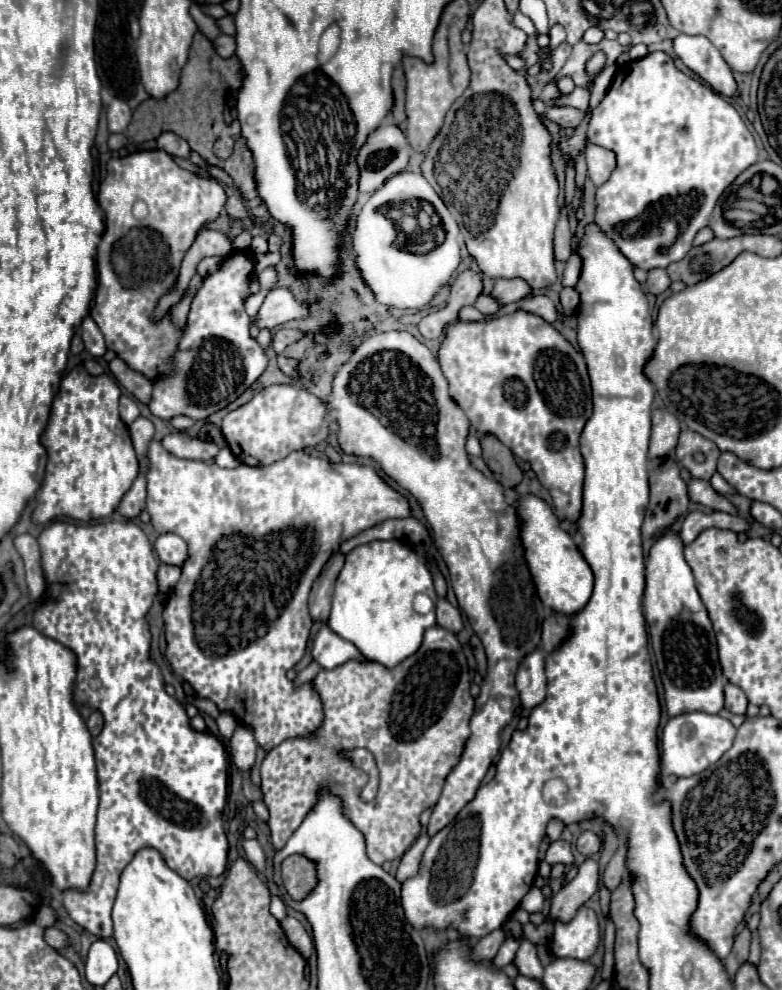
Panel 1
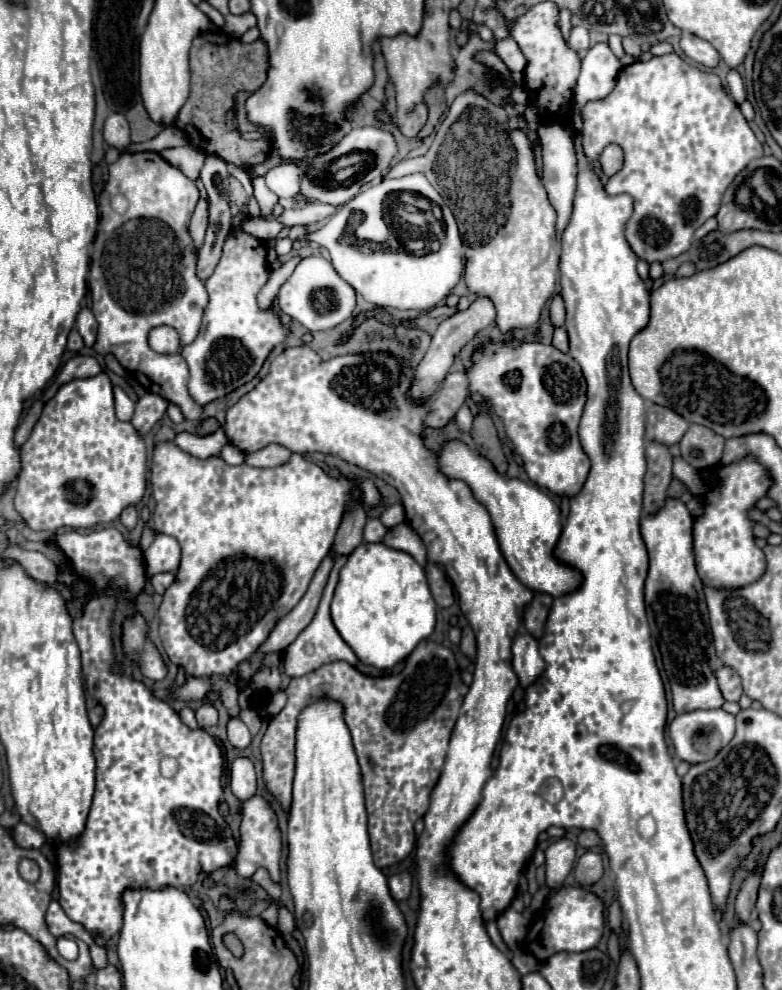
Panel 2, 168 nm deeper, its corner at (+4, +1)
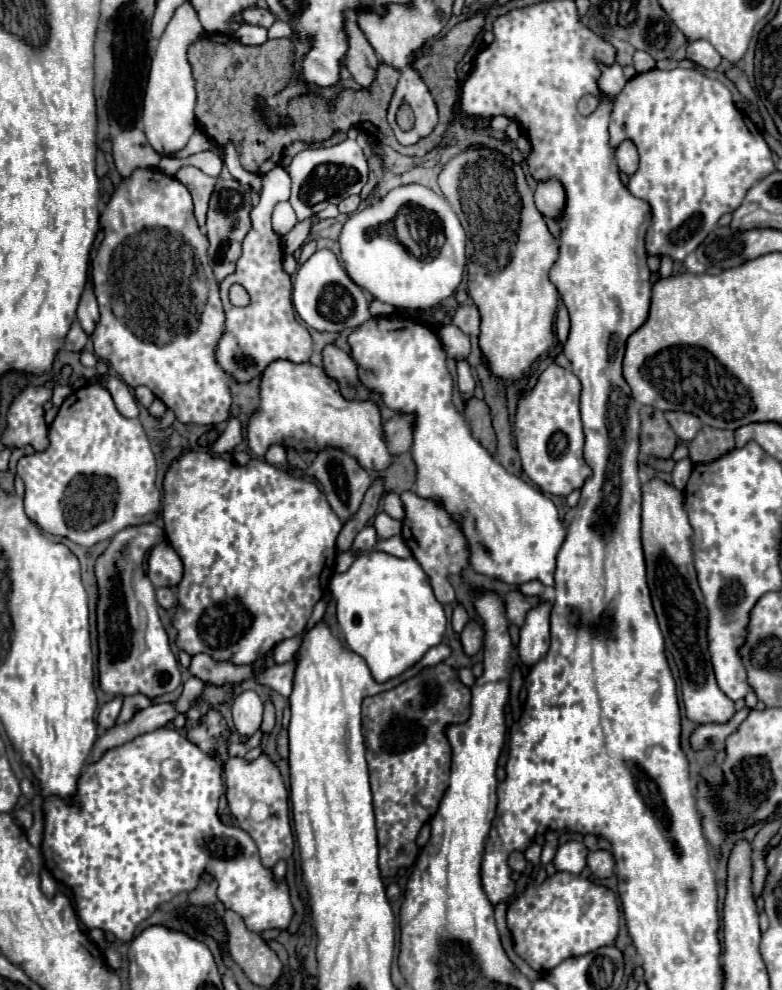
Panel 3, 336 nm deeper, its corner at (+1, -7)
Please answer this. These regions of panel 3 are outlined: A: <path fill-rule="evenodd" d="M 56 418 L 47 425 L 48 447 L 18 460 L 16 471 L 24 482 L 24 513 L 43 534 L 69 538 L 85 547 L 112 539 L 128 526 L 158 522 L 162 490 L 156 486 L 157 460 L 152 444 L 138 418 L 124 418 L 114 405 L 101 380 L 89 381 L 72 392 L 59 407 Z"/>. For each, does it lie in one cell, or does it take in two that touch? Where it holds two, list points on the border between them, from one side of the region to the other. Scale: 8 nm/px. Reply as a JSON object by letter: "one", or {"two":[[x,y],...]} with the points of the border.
{"A":"one"}

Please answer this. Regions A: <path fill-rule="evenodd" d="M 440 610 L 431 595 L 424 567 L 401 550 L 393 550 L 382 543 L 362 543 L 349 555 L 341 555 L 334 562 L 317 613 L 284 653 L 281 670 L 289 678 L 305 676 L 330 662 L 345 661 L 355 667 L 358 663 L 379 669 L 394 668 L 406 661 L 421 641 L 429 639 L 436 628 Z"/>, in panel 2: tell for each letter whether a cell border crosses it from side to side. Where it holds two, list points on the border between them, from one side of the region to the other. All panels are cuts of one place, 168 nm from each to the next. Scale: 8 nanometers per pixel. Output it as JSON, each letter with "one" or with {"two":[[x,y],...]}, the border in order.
{"A":{"two":[[348,555],[338,571],[329,612],[332,624],[340,637],[360,662]]}}

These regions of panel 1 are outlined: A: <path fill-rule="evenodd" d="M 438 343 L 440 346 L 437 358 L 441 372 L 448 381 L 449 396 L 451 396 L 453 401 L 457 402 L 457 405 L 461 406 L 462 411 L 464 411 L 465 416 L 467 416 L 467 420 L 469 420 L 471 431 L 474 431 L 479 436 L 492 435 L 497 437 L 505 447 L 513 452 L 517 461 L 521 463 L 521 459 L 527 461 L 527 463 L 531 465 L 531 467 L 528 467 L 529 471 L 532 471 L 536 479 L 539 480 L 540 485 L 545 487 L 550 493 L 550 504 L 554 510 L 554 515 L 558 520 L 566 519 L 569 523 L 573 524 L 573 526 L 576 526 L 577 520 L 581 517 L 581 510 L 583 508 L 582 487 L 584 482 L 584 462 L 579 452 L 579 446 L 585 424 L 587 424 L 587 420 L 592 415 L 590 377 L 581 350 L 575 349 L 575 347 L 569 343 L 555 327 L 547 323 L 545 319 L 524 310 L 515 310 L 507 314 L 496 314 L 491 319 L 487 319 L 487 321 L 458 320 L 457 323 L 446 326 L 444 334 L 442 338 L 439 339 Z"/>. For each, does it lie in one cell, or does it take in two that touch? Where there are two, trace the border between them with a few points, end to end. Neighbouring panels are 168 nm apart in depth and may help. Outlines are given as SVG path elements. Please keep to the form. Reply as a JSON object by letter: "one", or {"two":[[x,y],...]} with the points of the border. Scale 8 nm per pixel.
{"A":"one"}

